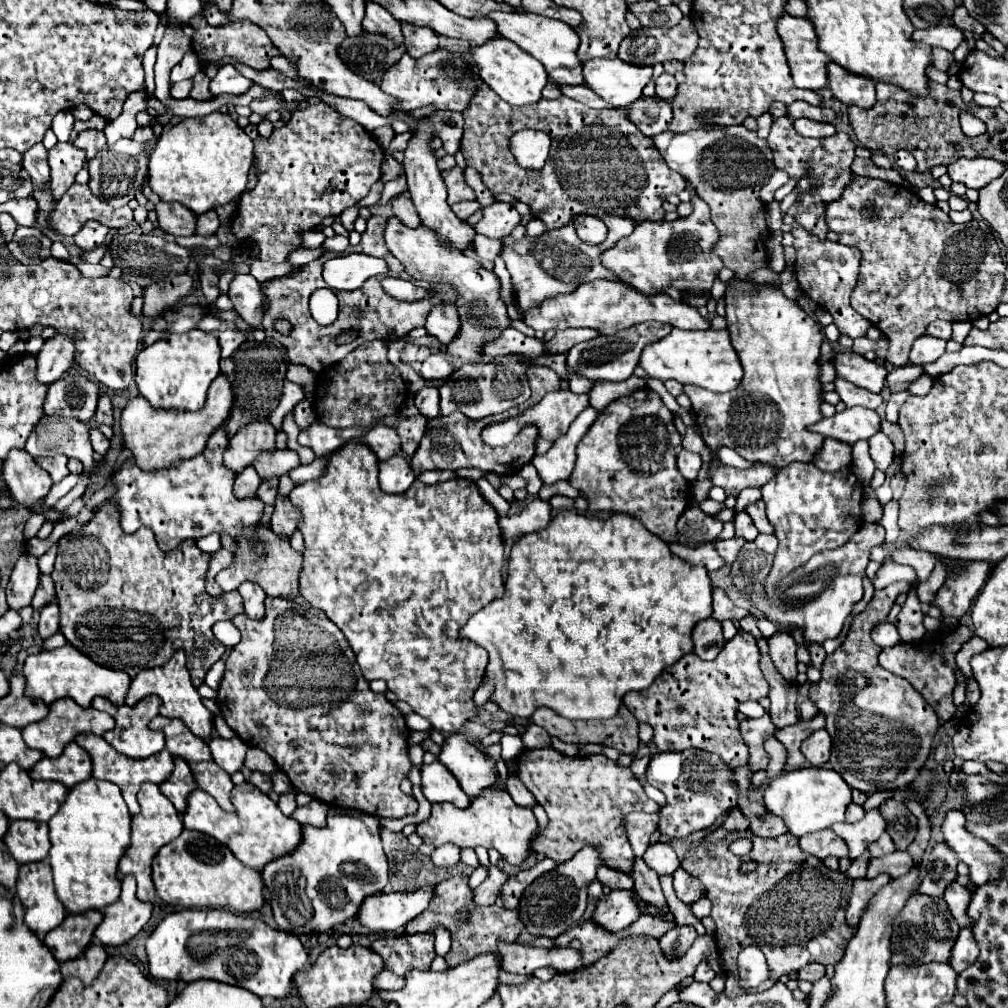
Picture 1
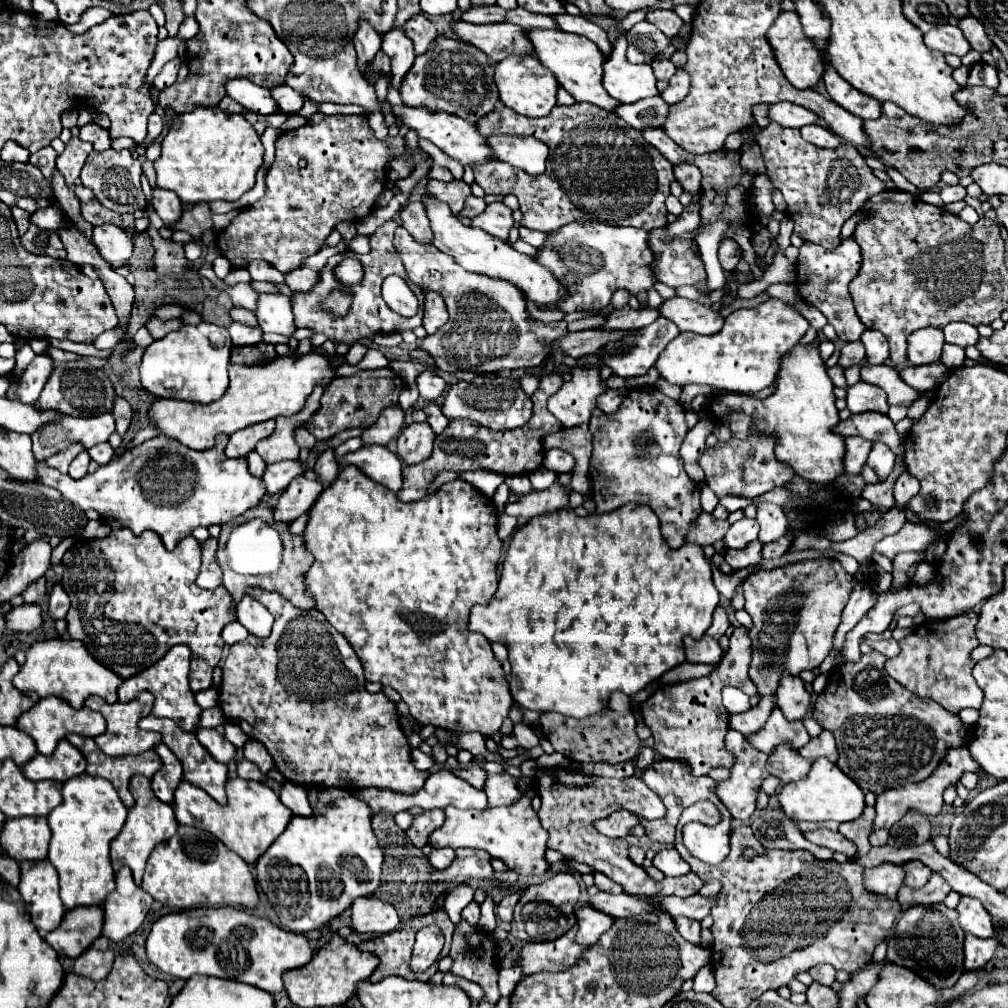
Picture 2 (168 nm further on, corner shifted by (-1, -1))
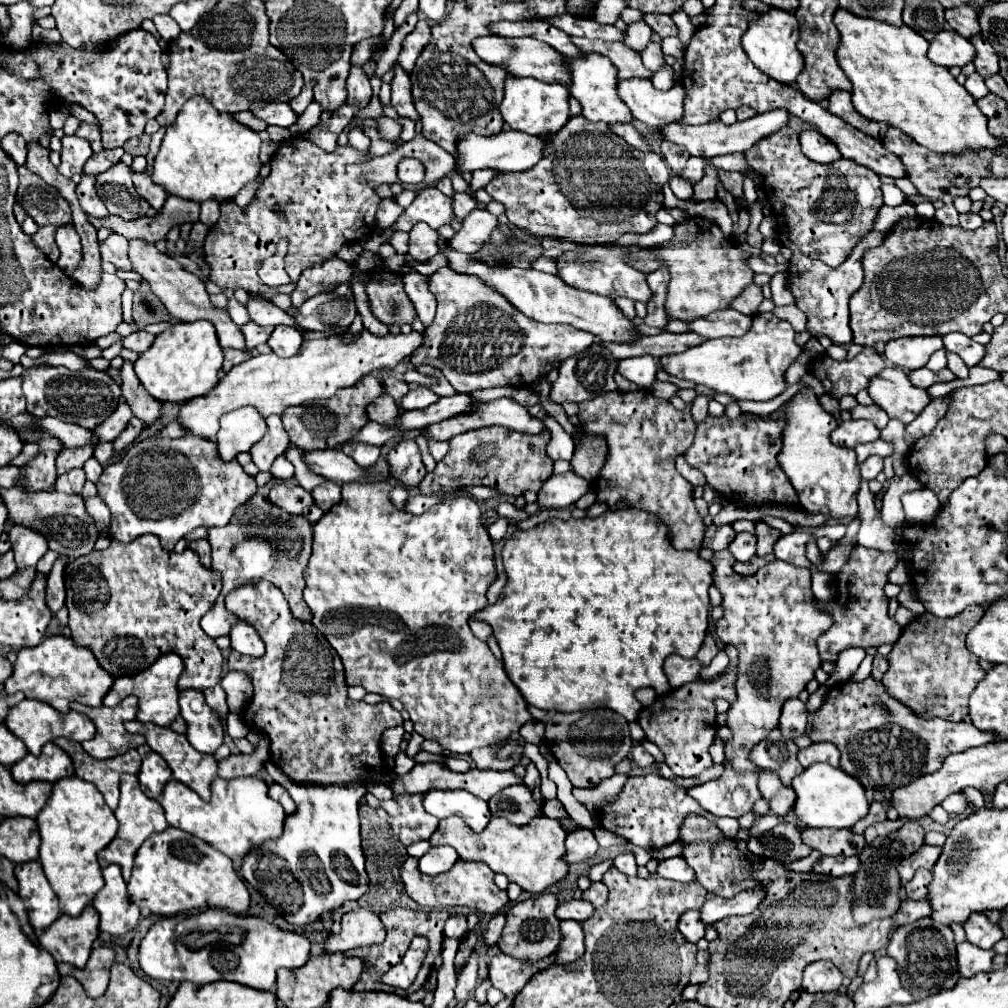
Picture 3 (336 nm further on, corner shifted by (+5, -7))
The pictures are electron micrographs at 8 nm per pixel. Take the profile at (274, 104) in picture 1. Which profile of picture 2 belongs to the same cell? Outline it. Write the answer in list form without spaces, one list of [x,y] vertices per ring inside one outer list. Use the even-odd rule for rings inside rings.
[[[279,86],[279,90],[273,90],[271,94],[275,94],[275,100],[279,102],[279,108],[287,114],[297,114],[301,108],[303,108],[303,102],[305,102],[305,94],[293,90],[291,86]]]

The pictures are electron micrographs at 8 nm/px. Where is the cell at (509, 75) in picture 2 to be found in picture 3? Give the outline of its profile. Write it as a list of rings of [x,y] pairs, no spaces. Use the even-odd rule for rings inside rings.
[[[509,76],[505,80],[505,96],[499,106],[503,120],[519,132],[527,132],[531,136],[543,136],[547,132],[557,132],[569,120],[569,90],[563,84],[547,84],[533,78],[515,78]]]

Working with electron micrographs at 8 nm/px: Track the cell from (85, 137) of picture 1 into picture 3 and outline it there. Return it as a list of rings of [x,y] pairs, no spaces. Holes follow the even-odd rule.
[[[81,122],[79,130],[77,130],[75,134],[77,134],[77,136],[81,136],[81,138],[85,138],[85,140],[89,140],[89,144],[91,144],[93,152],[101,152],[101,150],[103,150],[103,146],[101,146],[101,132],[99,132],[99,128],[97,128],[97,126]]]

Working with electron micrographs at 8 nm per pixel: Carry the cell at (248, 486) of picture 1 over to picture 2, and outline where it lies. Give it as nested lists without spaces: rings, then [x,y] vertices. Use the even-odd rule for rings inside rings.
[[[251,452],[251,454],[247,454],[247,460],[249,460],[249,468],[251,468],[251,472],[253,472],[253,476],[257,476],[257,478],[261,478],[263,476],[263,470],[265,470],[265,462],[255,454],[255,452]]]

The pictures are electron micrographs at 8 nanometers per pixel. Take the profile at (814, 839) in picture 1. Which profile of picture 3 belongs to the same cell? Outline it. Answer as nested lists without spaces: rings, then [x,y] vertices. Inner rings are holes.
[[[807,828],[801,838],[809,848],[819,850],[823,856],[855,856],[861,854],[865,846],[863,834],[853,834],[851,830]]]

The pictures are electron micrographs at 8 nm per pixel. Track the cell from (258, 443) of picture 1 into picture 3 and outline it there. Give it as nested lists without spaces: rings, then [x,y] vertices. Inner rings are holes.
[[[239,408],[221,418],[221,428],[215,436],[221,460],[229,462],[241,452],[259,442],[267,432],[265,418],[255,408]]]

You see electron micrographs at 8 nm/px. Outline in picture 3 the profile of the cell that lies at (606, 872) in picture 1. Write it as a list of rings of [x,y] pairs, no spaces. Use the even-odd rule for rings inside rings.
[[[591,882],[589,890],[583,892],[583,900],[595,904],[597,908],[603,906],[607,902],[607,888],[605,888],[605,884],[603,882]]]

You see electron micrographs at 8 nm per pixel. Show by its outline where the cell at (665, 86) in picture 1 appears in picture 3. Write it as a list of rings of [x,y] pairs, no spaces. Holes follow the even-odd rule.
[[[651,42],[647,48],[645,48],[645,52],[641,54],[641,58],[643,58],[643,64],[645,64],[645,68],[649,68],[651,72],[657,72],[657,70],[661,70],[663,66],[665,66],[665,60],[663,60],[663,52],[661,52],[661,44],[657,42]]]

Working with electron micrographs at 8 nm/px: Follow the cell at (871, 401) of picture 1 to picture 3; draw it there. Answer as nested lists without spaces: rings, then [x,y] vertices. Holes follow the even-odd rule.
[[[857,404],[853,410],[851,410],[851,418],[865,418],[865,420],[871,420],[879,430],[885,428],[885,424],[889,422],[889,416],[887,412],[877,406],[877,404],[869,404],[869,406],[863,406],[863,404]]]

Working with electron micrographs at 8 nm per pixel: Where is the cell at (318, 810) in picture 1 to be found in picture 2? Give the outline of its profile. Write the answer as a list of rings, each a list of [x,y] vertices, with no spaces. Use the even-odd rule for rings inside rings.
[[[285,782],[281,786],[281,792],[279,792],[279,798],[281,802],[295,814],[295,816],[309,816],[313,814],[311,810],[311,804],[307,800],[307,792],[303,786],[295,784],[295,782]]]

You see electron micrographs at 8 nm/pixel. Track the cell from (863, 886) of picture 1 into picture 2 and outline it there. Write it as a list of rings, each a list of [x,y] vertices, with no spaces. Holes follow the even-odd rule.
[[[881,864],[877,868],[865,868],[867,890],[887,898],[897,896],[899,888],[903,886],[903,880],[905,880],[905,872],[897,864]]]

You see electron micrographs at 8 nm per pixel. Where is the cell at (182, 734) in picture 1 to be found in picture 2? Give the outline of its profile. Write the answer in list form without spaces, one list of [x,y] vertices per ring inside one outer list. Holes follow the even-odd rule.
[[[145,716],[139,722],[139,728],[145,730],[159,730],[163,736],[163,744],[179,758],[179,762],[183,764],[183,778],[195,786],[201,786],[213,800],[217,800],[219,804],[223,804],[225,798],[225,782],[227,782],[227,766],[217,762],[211,754],[207,754],[207,750],[203,750],[203,746],[199,744],[199,740],[195,738],[193,732],[181,730],[175,722],[167,720],[167,718],[155,718],[155,716]]]

